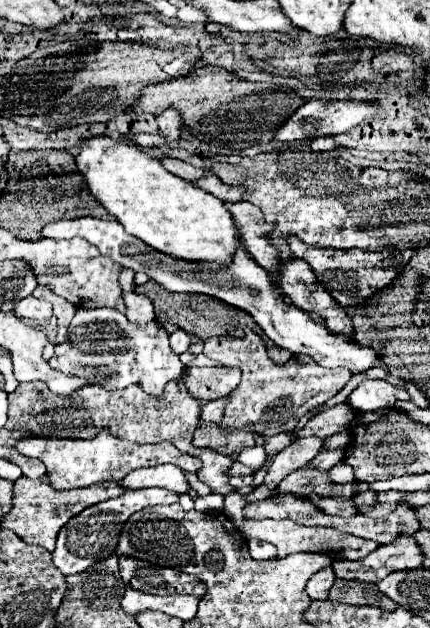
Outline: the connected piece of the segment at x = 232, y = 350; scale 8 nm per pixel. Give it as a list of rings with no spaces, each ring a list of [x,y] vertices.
[[[250,329],[242,339],[226,335],[204,341],[204,355],[220,365],[242,369],[242,381],[230,395],[222,425],[260,435],[292,433],[306,411],[326,403],[348,383],[348,369],[320,367],[308,355],[292,355],[284,365],[276,365],[266,355],[262,339]]]

